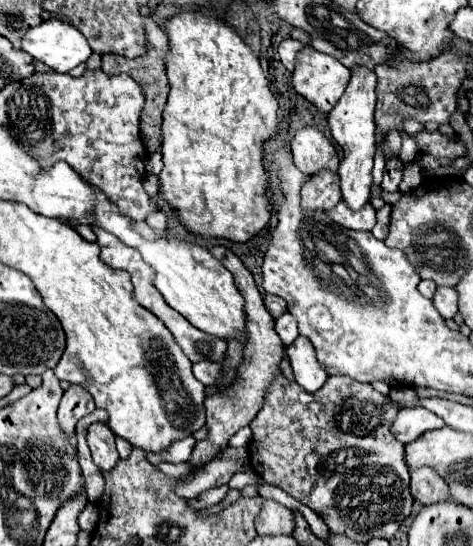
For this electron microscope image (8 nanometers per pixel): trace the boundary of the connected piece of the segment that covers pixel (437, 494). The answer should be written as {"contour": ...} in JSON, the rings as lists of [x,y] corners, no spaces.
{"contour":[[[430,466],[410,470],[410,476],[412,476],[410,492],[420,504],[434,504],[434,502],[442,502],[442,500],[452,500],[450,492],[448,492],[448,484]]]}

